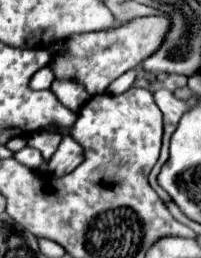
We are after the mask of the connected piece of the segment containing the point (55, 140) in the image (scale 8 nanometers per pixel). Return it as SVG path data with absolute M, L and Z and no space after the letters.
M32 132L28 136L28 146L36 148L42 152L42 156L48 160L48 156L52 156L52 152L56 152L54 148L60 144L62 136L60 134L48 134L48 132Z

